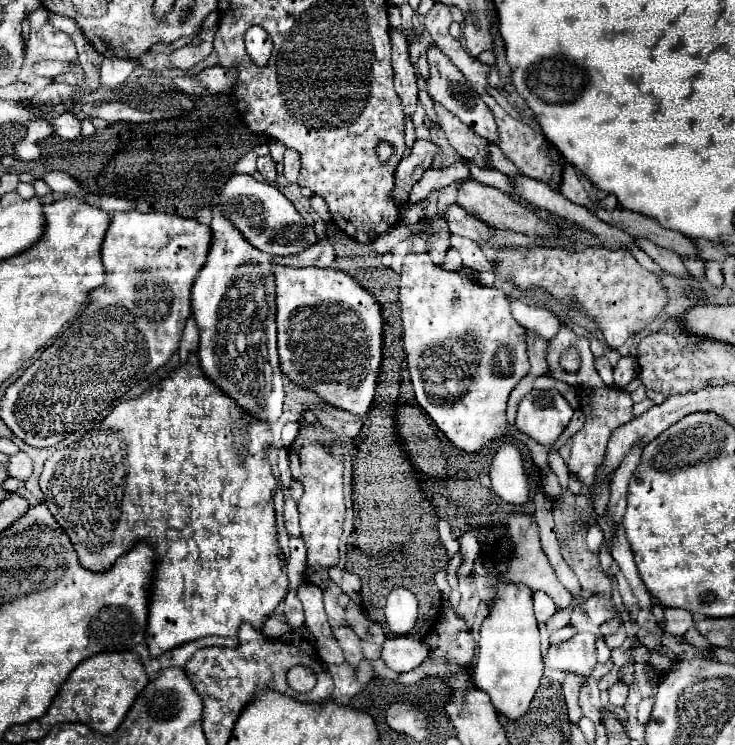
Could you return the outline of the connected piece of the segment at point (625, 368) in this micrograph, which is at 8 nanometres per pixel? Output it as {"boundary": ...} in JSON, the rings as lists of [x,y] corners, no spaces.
{"boundary":[[[632,356],[620,358],[614,368],[614,384],[618,388],[624,388],[632,378],[636,378],[636,358]]]}

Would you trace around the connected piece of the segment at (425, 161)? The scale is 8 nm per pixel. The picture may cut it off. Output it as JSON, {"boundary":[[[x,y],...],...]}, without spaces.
{"boundary":[[[416,140],[410,154],[404,156],[404,160],[396,168],[396,184],[392,190],[392,196],[406,204],[408,202],[408,192],[416,178],[422,176],[426,168],[430,168],[434,156],[442,156],[442,148],[434,144],[432,140]]]}

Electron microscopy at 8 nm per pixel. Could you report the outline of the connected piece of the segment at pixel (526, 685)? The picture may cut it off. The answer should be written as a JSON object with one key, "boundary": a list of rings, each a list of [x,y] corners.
{"boundary":[[[500,580],[490,614],[484,618],[480,628],[474,684],[482,688],[490,696],[494,708],[510,720],[516,720],[526,714],[544,672],[540,656],[540,636],[532,608],[532,594],[534,592],[526,584],[512,584]]]}

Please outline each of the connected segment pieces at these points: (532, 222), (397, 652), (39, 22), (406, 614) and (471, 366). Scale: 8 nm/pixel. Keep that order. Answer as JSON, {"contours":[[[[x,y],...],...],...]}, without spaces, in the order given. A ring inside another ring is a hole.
{"contours":[[[[472,178],[464,180],[460,186],[458,186],[458,192],[456,192],[456,202],[458,206],[462,206],[468,214],[480,218],[482,222],[490,224],[490,226],[498,226],[498,228],[510,228],[510,230],[518,230],[518,232],[524,232],[528,236],[536,236],[536,238],[546,238],[546,236],[554,236],[556,234],[556,226],[550,226],[542,220],[538,220],[534,216],[534,210],[512,200],[508,194],[500,192],[498,188],[492,188],[492,186],[486,186],[482,182],[476,182]]],[[[414,634],[414,636],[386,638],[380,658],[394,672],[410,672],[416,666],[420,666],[428,654],[430,650],[426,648],[422,636]]],[[[38,8],[38,12],[28,14],[30,28],[40,28],[40,26],[44,26],[44,24],[46,24],[46,16],[48,16],[48,14],[50,14],[50,12],[48,12],[46,8]]],[[[396,588],[390,592],[384,614],[392,634],[408,634],[416,626],[416,598],[406,588]]],[[[410,254],[404,261],[402,271],[400,273],[400,286],[398,286],[398,294],[400,294],[400,322],[394,320],[392,324],[384,326],[384,344],[382,344],[382,364],[386,362],[394,362],[400,370],[400,386],[408,388],[408,392],[414,396],[414,404],[420,406],[434,424],[438,424],[438,428],[444,432],[444,436],[458,448],[464,450],[468,454],[472,452],[482,452],[484,448],[490,448],[492,442],[496,440],[504,440],[504,436],[508,436],[506,430],[506,400],[508,394],[512,392],[512,388],[528,374],[528,354],[526,354],[526,330],[514,320],[512,312],[510,312],[510,300],[508,296],[498,290],[498,288],[488,288],[482,284],[476,284],[474,280],[462,278],[456,272],[446,272],[442,268],[438,268],[428,254]],[[456,290],[462,290],[462,304],[454,306],[452,298],[456,296]]]]}

